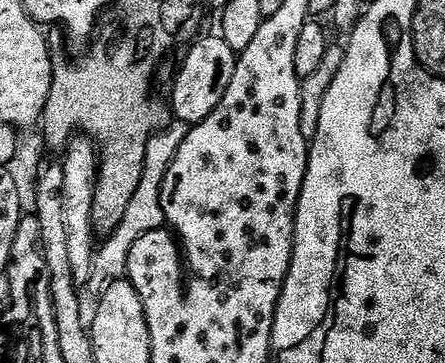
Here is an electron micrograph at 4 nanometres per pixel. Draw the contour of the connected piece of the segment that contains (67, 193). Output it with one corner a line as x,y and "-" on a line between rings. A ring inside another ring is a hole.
84,134
74,135
64,149
63,155
63,214
67,221
67,247
71,274
78,286
88,285
93,269
93,259
97,253
93,230
93,207
99,175
99,150

